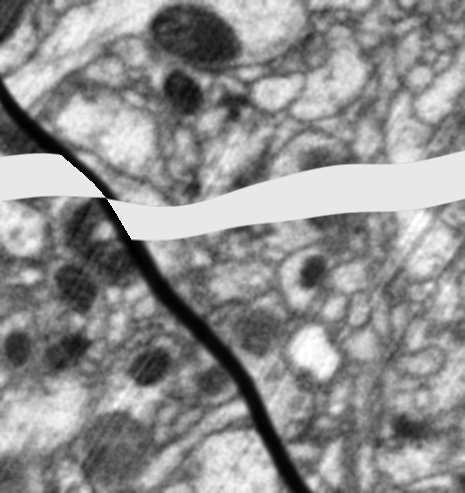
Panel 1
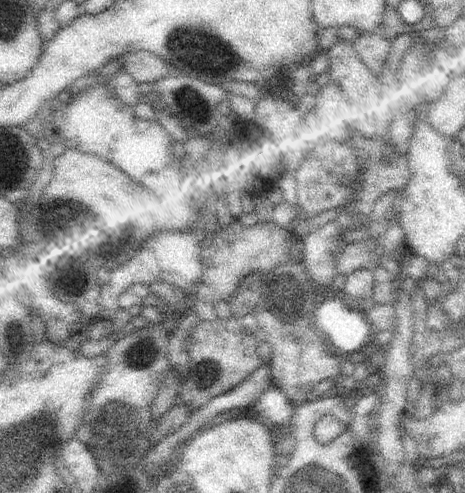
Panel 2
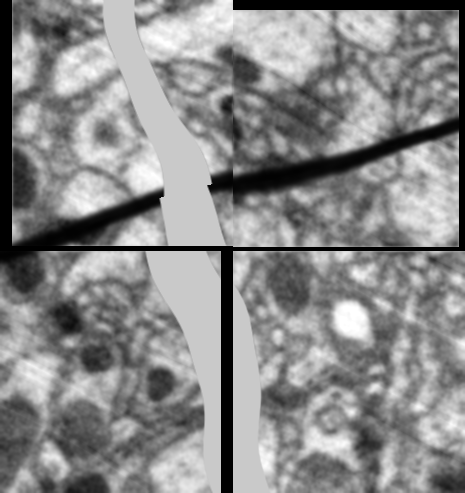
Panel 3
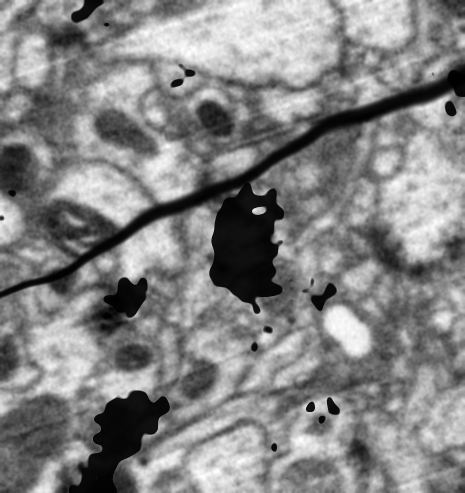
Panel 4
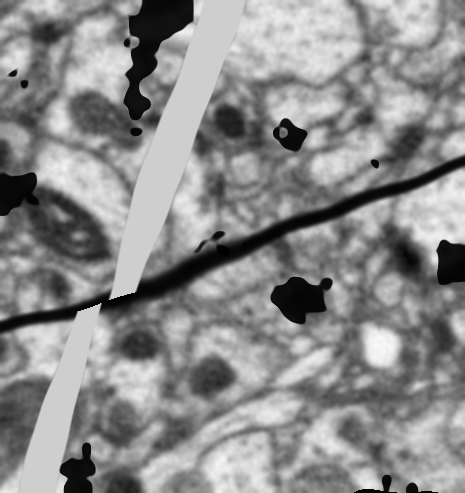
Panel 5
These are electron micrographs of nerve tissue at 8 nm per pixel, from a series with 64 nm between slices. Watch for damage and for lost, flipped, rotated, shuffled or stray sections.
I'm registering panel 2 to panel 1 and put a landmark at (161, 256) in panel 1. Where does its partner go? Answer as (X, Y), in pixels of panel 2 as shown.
(186, 215)

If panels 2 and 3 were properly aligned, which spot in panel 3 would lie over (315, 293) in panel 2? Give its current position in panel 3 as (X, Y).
(314, 278)

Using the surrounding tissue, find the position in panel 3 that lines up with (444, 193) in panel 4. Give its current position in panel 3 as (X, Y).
(449, 197)

